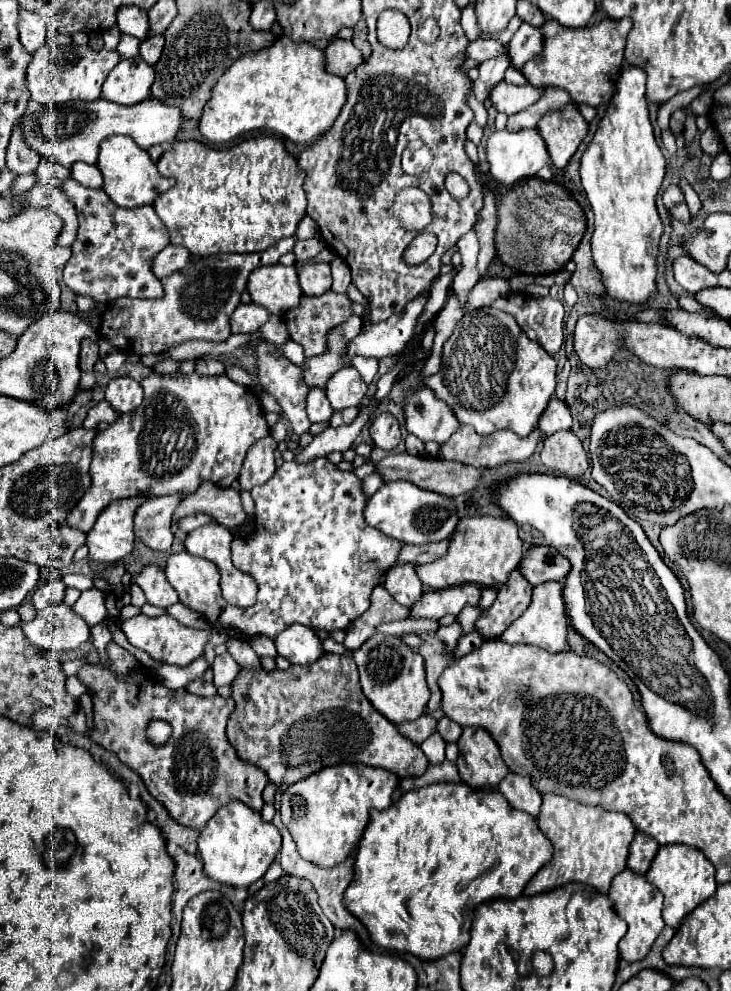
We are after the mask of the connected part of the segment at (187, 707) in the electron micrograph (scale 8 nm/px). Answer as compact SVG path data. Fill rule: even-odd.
M115 642L107 644L107 660L109 664L99 662L93 666L81 666L77 672L79 680L83 682L93 700L93 728L89 730L89 738L99 746L115 752L123 764L135 770L143 778L149 794L169 810L175 822L189 828L203 828L213 818L213 814L229 800L241 800L257 812L263 808L261 792L269 782L267 774L261 768L243 762L225 736L227 720L235 708L231 698L229 700L221 696L201 698L197 694L187 692L185 688L169 690L157 680L157 676L147 672L133 654L129 654ZM157 716L163 716L159 720L167 720L173 726L173 736L163 748L153 748L145 740L145 726L149 720Z

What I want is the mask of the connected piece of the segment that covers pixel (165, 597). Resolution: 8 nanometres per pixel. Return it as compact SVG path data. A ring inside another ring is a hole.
M145 566L137 578L135 578L135 584L145 592L147 596L147 602L153 604L153 606L159 606L159 608L167 608L167 606L173 606L179 602L177 598L177 592L173 590L173 586L167 582L167 576L165 572L159 568L159 566Z

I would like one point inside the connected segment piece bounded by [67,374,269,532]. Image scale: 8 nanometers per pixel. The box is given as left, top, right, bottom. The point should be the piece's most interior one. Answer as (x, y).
(187, 430)

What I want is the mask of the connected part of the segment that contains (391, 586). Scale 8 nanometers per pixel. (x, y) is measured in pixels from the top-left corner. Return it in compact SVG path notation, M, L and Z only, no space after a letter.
M397 564L385 574L383 586L387 592L403 606L411 608L415 602L421 600L423 596L423 584L417 578L417 566L415 564Z

